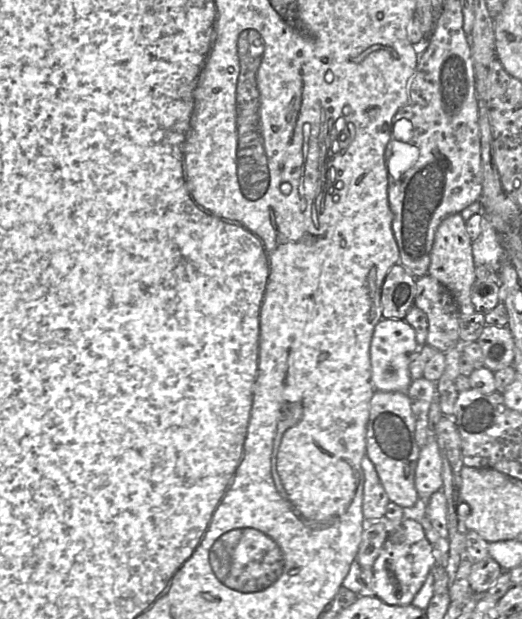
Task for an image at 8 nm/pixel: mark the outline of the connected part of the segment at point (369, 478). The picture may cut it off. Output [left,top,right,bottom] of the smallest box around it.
[361,455,389,521]

